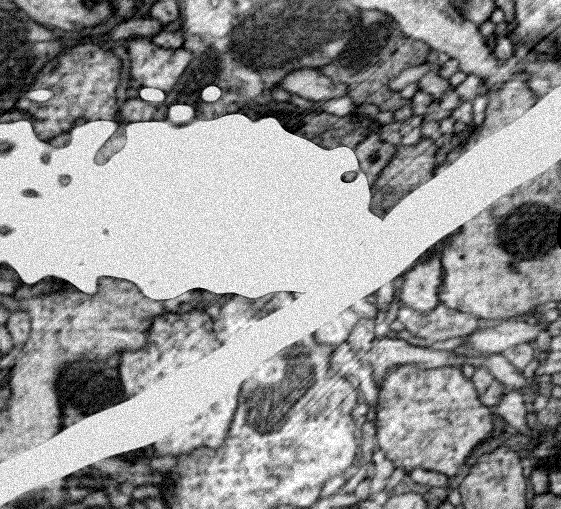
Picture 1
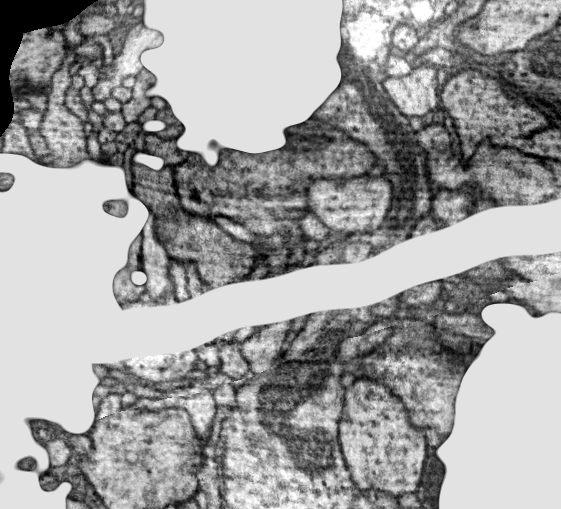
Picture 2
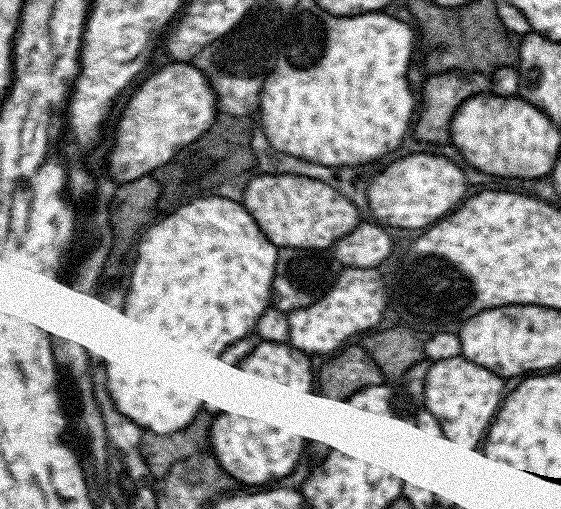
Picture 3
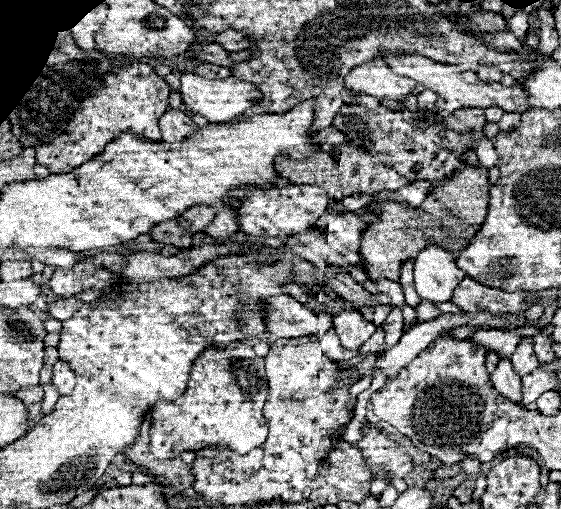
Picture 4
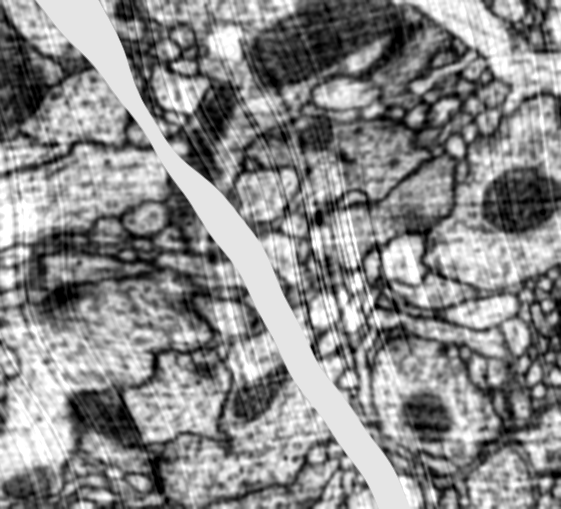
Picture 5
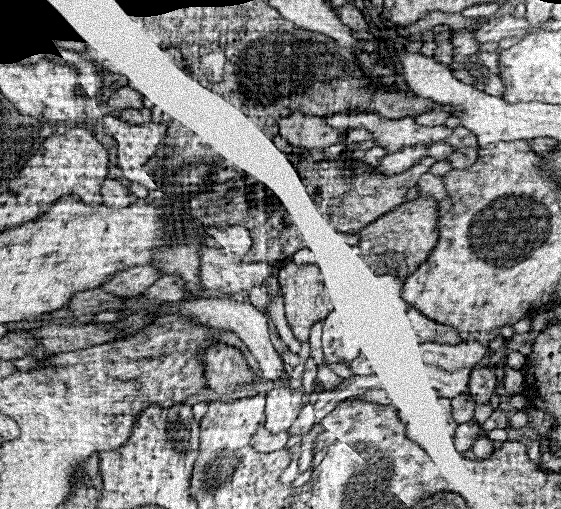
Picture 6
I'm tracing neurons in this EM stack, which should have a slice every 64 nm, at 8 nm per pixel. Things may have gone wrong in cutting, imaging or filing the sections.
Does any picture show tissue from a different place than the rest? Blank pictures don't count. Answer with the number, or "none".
3

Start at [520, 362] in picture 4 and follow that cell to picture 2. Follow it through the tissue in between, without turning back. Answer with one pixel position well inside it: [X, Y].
[81, 444]

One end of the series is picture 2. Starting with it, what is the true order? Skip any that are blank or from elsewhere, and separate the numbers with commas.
2, 1, 5, 6, 4

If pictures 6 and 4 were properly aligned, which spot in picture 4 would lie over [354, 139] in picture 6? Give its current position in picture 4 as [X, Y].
[421, 88]

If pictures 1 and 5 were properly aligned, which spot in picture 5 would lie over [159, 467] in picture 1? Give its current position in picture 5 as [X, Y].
[147, 450]

